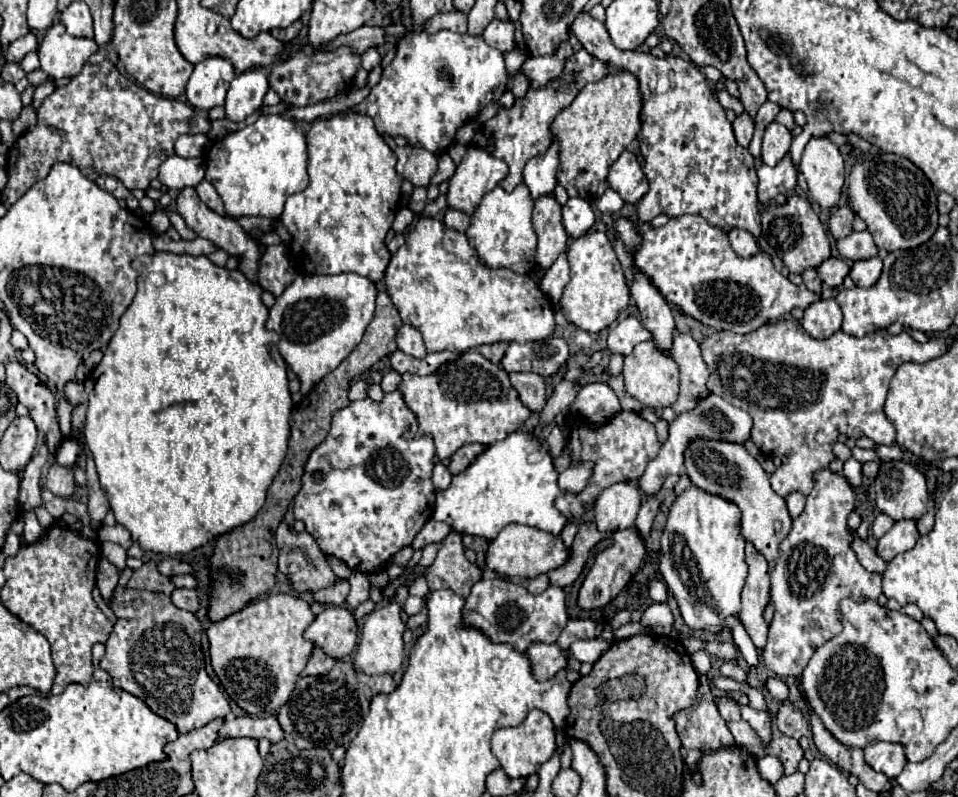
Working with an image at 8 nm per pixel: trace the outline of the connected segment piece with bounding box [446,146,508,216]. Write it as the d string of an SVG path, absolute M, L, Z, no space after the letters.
M468 146L462 164L450 178L450 188L446 194L448 206L472 216L472 210L480 204L480 198L484 198L488 190L494 190L506 174L508 166L502 160L476 146Z

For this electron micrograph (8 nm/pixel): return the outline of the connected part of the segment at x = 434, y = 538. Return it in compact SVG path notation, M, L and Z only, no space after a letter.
M430 518L430 520L424 524L424 528L418 532L418 536L414 538L412 548L414 548L414 550L422 550L422 548L426 548L428 544L440 542L448 532L450 532L450 526L448 526L448 524Z

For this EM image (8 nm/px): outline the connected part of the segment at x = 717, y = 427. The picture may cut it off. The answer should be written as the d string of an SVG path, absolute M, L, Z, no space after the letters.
M706 394L702 398L698 398L696 408L678 414L670 424L668 424L668 438L660 448L660 454L646 466L638 486L640 490L644 490L646 494L654 496L666 476L670 474L682 474L684 472L684 450L688 448L688 444L692 444L694 440L722 440L722 442L736 442L736 444L744 444L744 438L750 438L752 434L752 416L746 414L744 410L732 406L730 402L726 402L724 398L720 398L718 394Z

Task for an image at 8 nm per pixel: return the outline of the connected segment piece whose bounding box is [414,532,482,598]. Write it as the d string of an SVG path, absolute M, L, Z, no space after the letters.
M450 532L440 542L440 550L430 568L422 568L417 564L414 569L416 578L426 576L430 590L450 588L464 598L470 594L470 588L480 580L482 574L476 564L466 560L462 536L456 532Z

